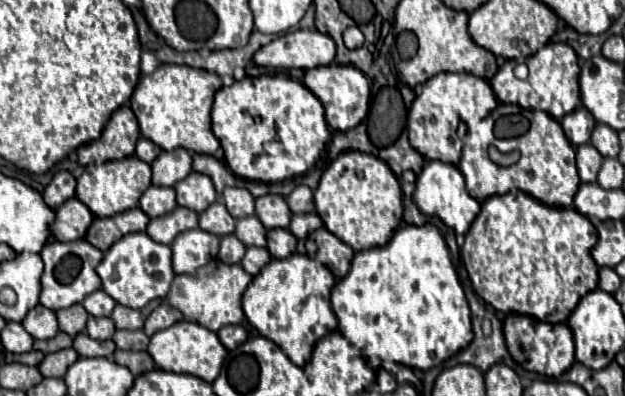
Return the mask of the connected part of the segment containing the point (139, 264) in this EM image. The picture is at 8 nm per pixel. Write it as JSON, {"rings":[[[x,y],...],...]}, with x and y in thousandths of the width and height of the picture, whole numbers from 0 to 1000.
{"rings":[[[205,588],[189,604],[173,639],[166,639],[163,664],[154,674],[163,705],[163,730],[192,770],[227,780],[243,755],[262,755],[269,745],[272,715],[278,705],[275,634],[269,619],[246,609],[237,588]]]}

